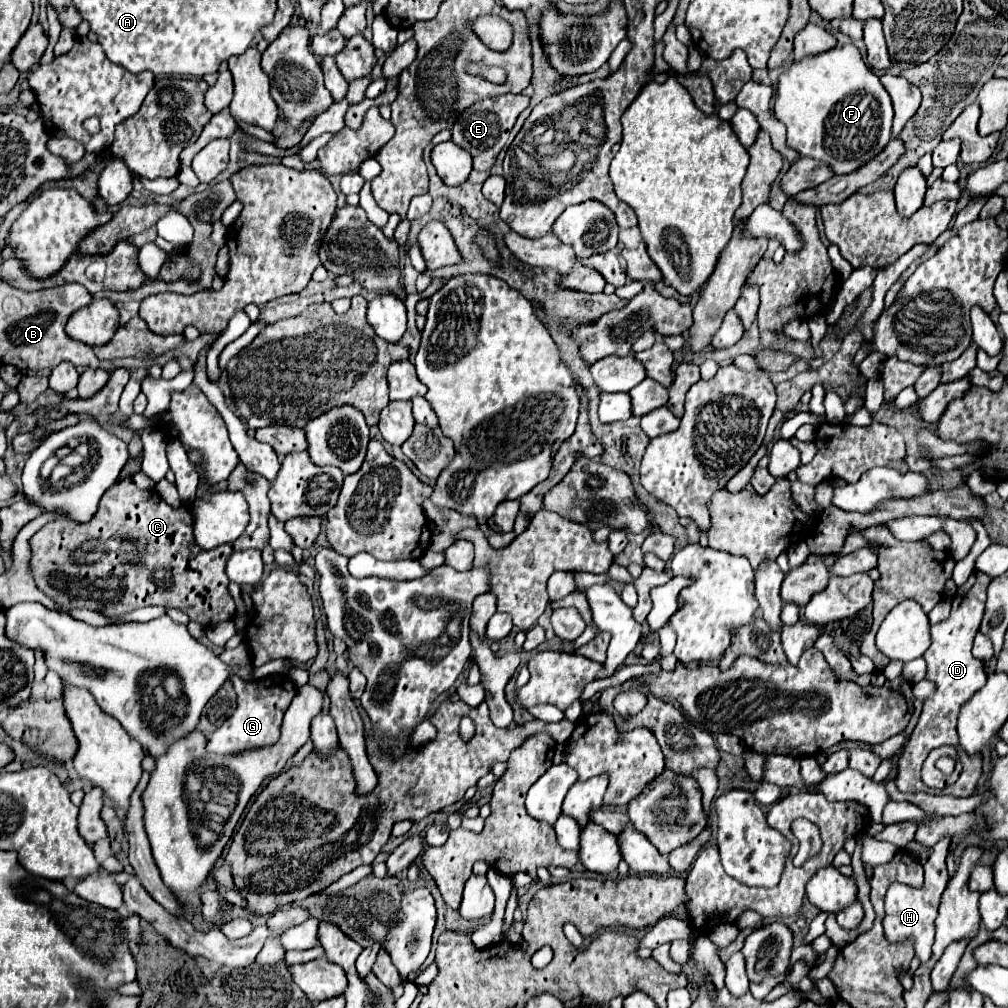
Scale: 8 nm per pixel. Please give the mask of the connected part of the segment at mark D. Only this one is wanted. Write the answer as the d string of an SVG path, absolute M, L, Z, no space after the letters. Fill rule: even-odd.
M974 571L970 575L970 579L958 587L958 593L952 601L952 613L946 621L932 625L930 635L932 635L932 645L928 647L928 651L924 653L924 659L928 663L928 671L926 671L926 679L936 683L936 695L926 699L924 709L920 713L920 719L910 735L910 741L904 747L904 755L898 761L898 777L896 777L896 785L900 791L904 793L914 793L914 791L924 791L928 795L954 795L954 797L970 797L974 793L976 781L980 777L982 771L982 759L976 757L968 757L960 743L958 743L958 735L956 735L956 717L960 711L960 705L970 699L984 683L986 683L986 671L984 671L984 663L980 659L976 659L970 649L972 649L972 639L978 633L978 627L982 623L982 615L984 615L984 603L986 603L986 587L992 579L982 573L982 571ZM942 745L952 745L958 751L958 757L964 765L960 777L956 783L944 787L944 789L932 789L928 785L924 785L924 781L920 779L920 769L922 769L922 761L928 757L928 753L936 747Z

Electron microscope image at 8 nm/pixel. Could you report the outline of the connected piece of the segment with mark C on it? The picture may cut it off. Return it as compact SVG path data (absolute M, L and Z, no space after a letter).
M242 463L234 467L228 479L230 491L246 493L249 505L250 520L246 531L232 543L214 547L210 551L200 549L194 543L194 507L192 503L182 503L180 507L170 507L156 489L138 489L132 479L122 479L114 487L106 491L102 503L98 507L98 515L90 519L90 523L74 523L74 519L54 519L44 525L30 539L30 573L36 581L36 587L48 595L54 603L64 609L92 609L102 613L104 617L116 619L126 613L132 613L146 605L162 605L184 611L192 621L210 627L222 621L230 621L236 613L234 599L228 591L228 575L226 575L226 559L240 549L264 549L268 545L268 516L270 500L268 491L271 483L262 475L254 475L246 471Z

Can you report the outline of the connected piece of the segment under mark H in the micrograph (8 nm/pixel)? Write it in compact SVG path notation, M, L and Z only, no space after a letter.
M950 837L940 839L924 863L926 875L922 887L910 887L902 883L892 883L886 893L886 917L884 917L884 935L890 943L904 943L910 939L914 943L914 955L924 965L930 961L932 945L935 937L935 919L938 915L938 906L941 895L948 883L948 867L946 867L946 853L950 847Z

